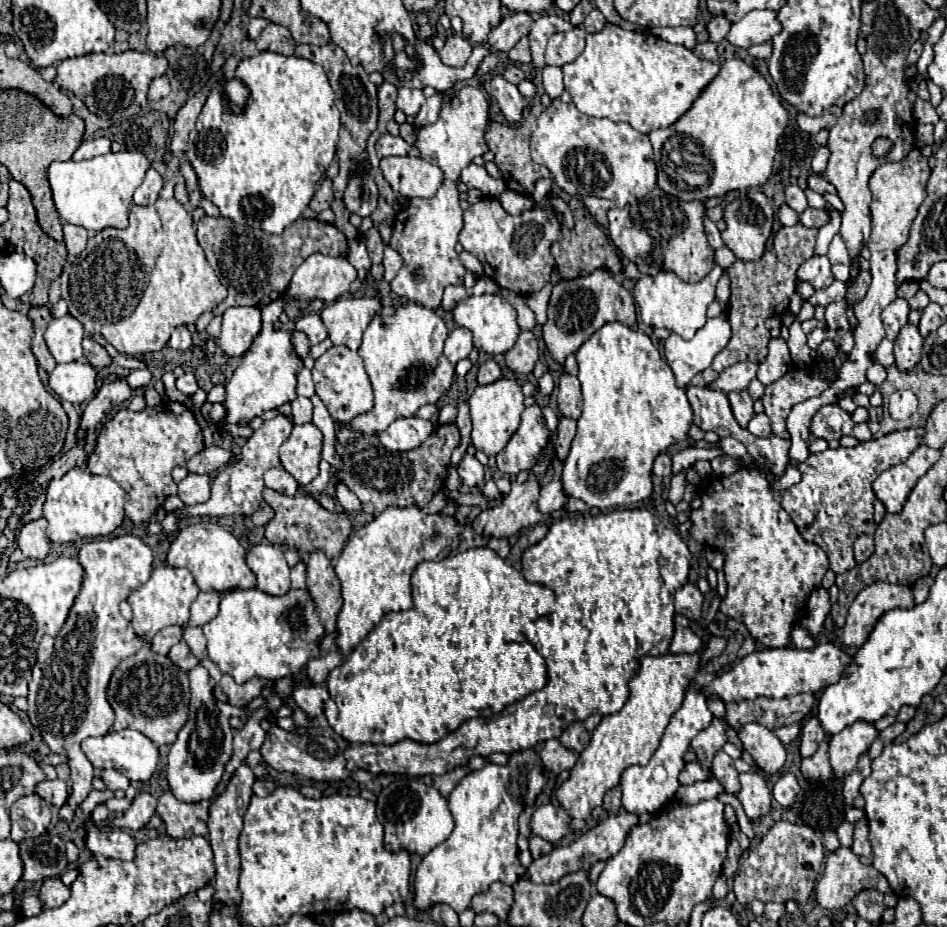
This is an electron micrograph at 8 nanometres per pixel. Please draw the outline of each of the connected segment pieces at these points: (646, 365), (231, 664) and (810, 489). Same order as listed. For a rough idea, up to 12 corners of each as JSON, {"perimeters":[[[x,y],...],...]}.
{"perimeters":[[[621,322],[579,350],[567,496],[631,506],[693,412]],[[309,590],[223,592],[207,656],[237,684],[291,676],[311,718],[303,674],[325,632]],[[923,428],[835,448],[799,466],[781,506],[843,574],[875,532],[873,480]]]}

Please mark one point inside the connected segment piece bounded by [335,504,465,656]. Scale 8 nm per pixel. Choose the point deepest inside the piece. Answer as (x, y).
(375, 567)

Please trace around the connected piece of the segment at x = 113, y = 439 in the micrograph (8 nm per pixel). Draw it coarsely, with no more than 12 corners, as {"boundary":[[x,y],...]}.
{"boundary":[[181,402],[121,408],[101,426],[89,472],[127,492],[147,524],[205,450]]}

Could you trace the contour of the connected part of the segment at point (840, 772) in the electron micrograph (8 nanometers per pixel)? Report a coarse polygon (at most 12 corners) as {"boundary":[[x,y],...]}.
{"boundary":[[855,722],[829,742],[831,768],[845,778],[877,738],[871,722]]}

